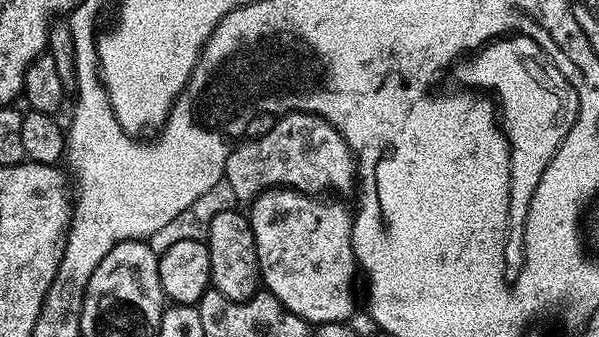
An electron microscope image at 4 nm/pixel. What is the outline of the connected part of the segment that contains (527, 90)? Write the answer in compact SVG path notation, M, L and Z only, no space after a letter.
M513 34L502 39L500 44L501 56L483 57L474 66L473 72L477 76L485 76L486 82L493 84L497 91L499 120L509 142L509 236L505 239L505 266L510 273L515 274L525 261L525 223L527 210L531 210L531 198L535 198L535 190L539 186L539 178L543 178L543 170L549 168L551 158L577 121L577 92L569 85L565 75L554 66L544 47L536 44L531 37Z

